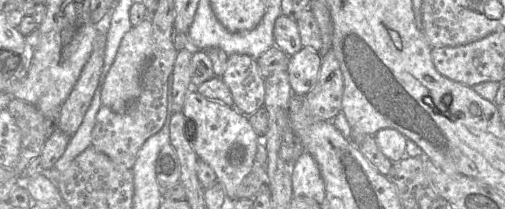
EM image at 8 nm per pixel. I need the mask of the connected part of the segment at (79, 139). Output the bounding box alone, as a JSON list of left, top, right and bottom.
[44,92,101,178]

